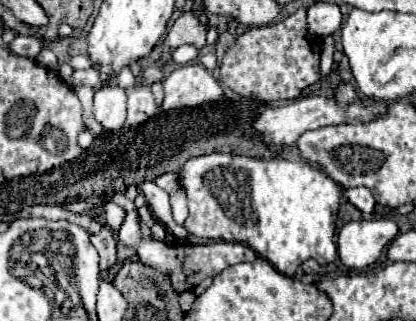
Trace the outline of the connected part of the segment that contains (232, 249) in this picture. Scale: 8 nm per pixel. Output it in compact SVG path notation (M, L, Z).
M127 219L121 229L119 229L119 241L127 247L133 247L139 255L139 261L147 267L153 267L161 273L165 273L171 283L173 289L177 293L183 291L191 291L193 287L197 287L203 279L207 277L215 277L217 273L221 273L223 269L243 263L243 261L253 261L255 253L253 249L249 249L247 245L241 243L227 243L227 241L219 241L219 243L205 243L205 245L169 245L163 241L153 241L153 239L143 239L141 237L141 229L139 229L139 221L137 219Z

